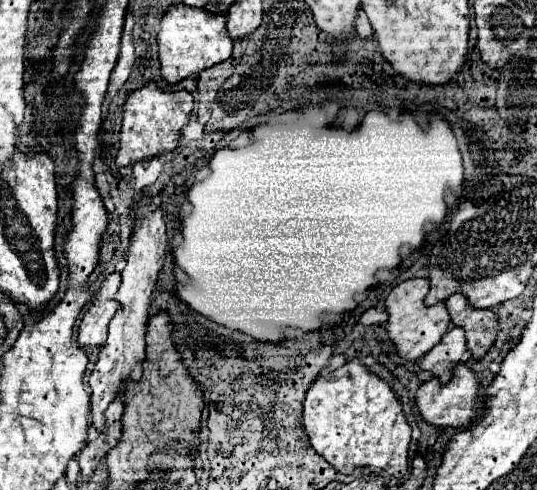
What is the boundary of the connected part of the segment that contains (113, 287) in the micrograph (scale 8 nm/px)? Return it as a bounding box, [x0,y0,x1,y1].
[78,272,122,346]

